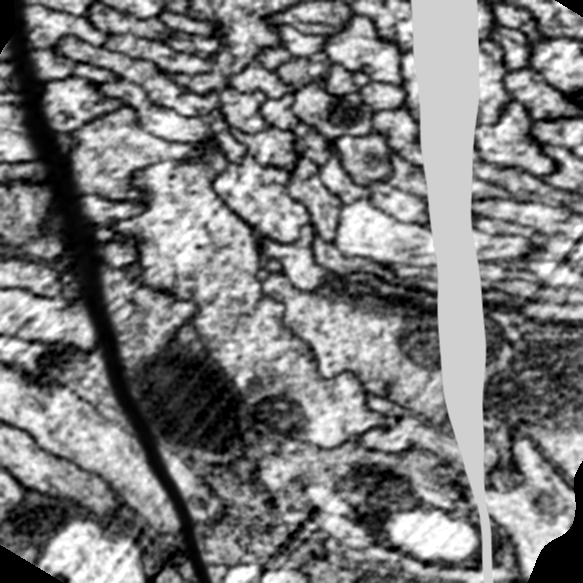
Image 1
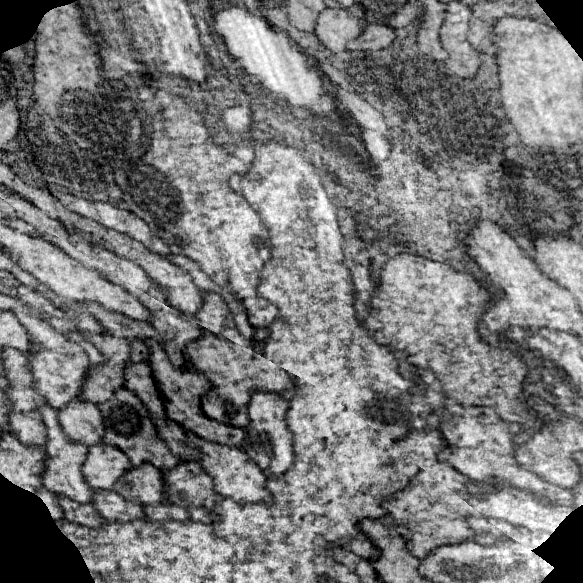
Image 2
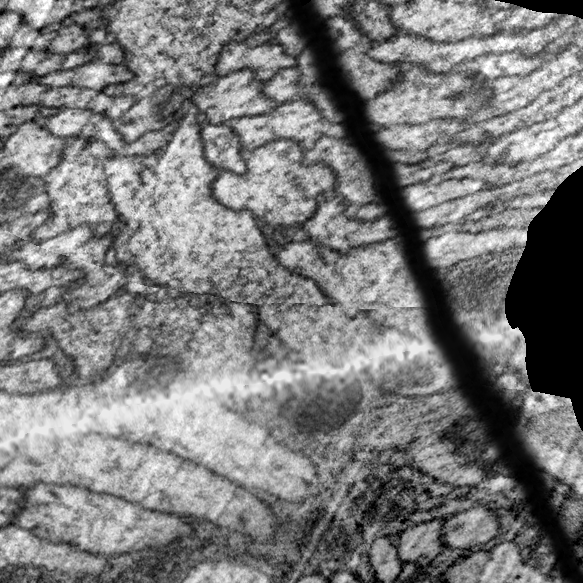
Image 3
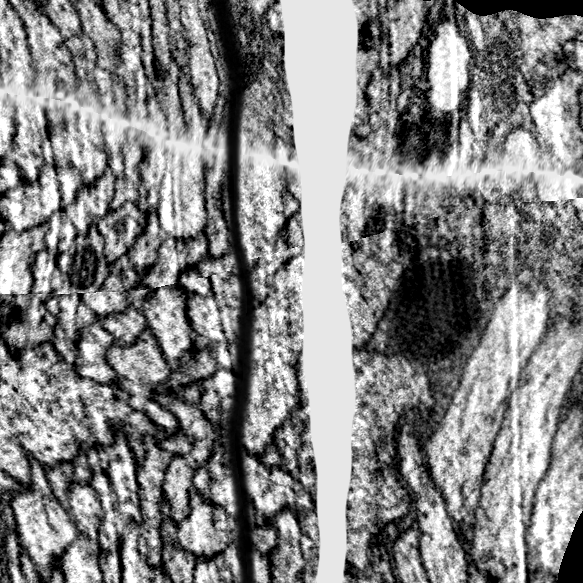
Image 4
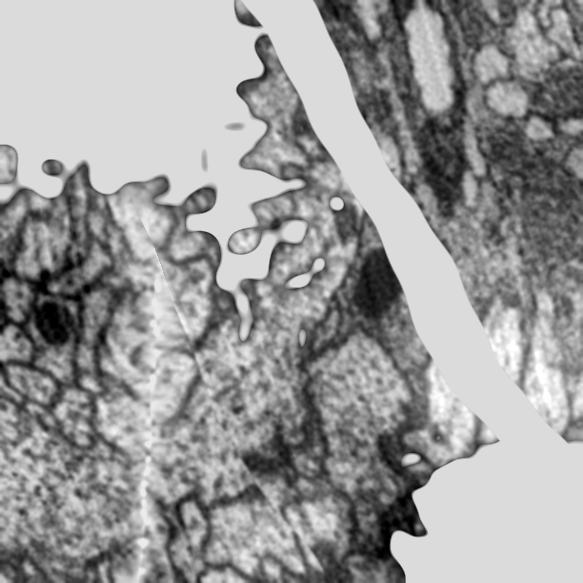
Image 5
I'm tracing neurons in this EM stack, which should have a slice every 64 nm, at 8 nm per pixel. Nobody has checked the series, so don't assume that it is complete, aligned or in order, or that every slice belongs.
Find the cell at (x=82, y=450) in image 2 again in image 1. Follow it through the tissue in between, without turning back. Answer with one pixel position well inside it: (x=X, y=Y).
(x=357, y=48)

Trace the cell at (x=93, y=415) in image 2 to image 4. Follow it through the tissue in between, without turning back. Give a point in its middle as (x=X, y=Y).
(x=61, y=235)

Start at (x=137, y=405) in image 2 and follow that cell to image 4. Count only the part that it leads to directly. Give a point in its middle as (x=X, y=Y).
(x=85, y=269)

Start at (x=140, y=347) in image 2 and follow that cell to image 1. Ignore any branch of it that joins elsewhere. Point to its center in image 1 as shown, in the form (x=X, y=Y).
(x=334, y=179)

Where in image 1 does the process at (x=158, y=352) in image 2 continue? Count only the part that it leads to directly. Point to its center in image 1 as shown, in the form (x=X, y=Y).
(x=276, y=147)

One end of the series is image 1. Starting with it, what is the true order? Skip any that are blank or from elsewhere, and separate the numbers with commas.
1, 4, 3, 5, 2

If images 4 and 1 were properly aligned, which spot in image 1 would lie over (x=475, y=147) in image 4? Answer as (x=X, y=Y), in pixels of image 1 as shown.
(x=319, y=537)

